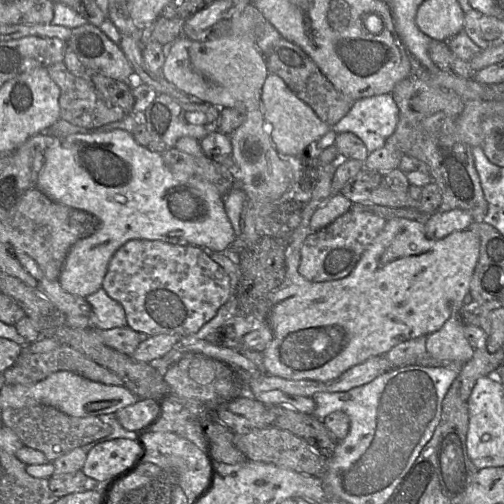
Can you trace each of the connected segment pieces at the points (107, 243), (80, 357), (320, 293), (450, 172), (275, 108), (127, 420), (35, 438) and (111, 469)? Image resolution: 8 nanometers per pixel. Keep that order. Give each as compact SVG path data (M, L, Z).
M115 129L107 132L74 133L62 137L59 141L47 148L44 153L44 165L38 175L37 186L40 191L53 201L65 205L69 208L80 209L95 215L99 221L99 229L87 238L79 239L68 251L64 260L58 282L62 289L70 294L87 297L101 288L104 276L108 269L108 264L114 253L127 241L132 239L160 240L172 244L194 245L205 250L225 251L235 238L234 230L227 217L222 195L207 180L189 175L184 172L172 171L167 167L161 155L140 146L134 139L133 133L122 129Z
M60 344L57 348L44 353L31 353L28 351L24 354L22 347L22 352L20 353L17 361L13 366L4 371L3 376L5 384L30 385L45 379L47 376L57 371L70 371L91 381L106 385L123 386L123 381L117 374L66 344Z
M329 164L328 167L324 167L322 174L318 178L312 190L310 199L302 210L301 222L294 230L291 239L285 249L285 280L276 291L270 294L270 297L268 299L267 312L263 318L263 324L265 324L271 330L272 339L266 349L262 352L262 354L265 372L266 374L271 376L280 377L287 380L327 381L335 379L342 375L345 371L365 362L371 357L386 355L388 351L390 351L394 346L398 345L401 342L424 335L428 336L429 334L438 331L443 327L456 307L462 307L468 300L468 298L471 300L470 285L472 282L472 274L474 272L480 252L479 236L473 231L467 229L453 232L442 239L433 240L427 237L425 223L405 218L392 218L386 221L383 230L365 250L360 260L348 276L339 280L325 282L312 282L301 276L298 272L300 263L300 249L305 238L309 234L314 232L310 228L310 219L312 214L333 194L332 176L335 167L336 164Z
M409 52L413 70L409 77L400 81L391 92L399 108L399 122L395 132L386 140L385 147L395 149L424 162L430 175L442 193L439 211L462 209L470 212L475 221L481 220L488 210L479 174L476 170L472 147L455 138L447 129L440 130L437 124L425 128L424 121L443 112L449 116L459 115L465 106L465 100L455 92L431 85L420 78L418 73L425 68Z
M270 73L263 84L261 105L267 132L274 148L280 154L300 155L307 145L330 130L330 127L309 107L301 103L284 81L274 74Z
M139 399L136 403L116 412L116 417L122 427L137 434L147 432L149 424L160 415L160 403L152 399Z
M45 404L8 408L1 410L3 425L10 428L19 437L23 445L39 450L45 454L49 462L53 462L74 448L82 447L111 432L111 427L98 416L74 417Z
M119 438L100 442L87 452L83 473L99 484L114 480L138 461L142 447L135 440Z

